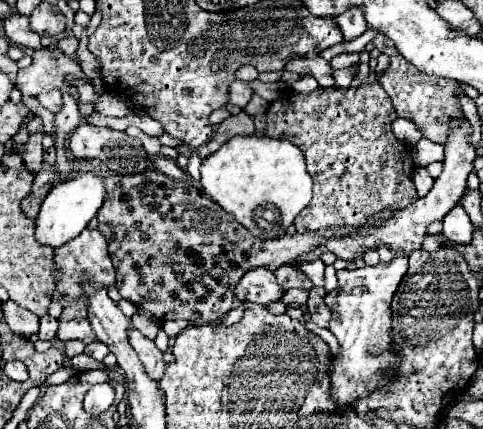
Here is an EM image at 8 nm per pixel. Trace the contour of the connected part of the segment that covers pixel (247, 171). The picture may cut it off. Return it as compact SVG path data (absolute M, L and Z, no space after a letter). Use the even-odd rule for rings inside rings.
M236 135L226 141L216 153L212 153L202 163L202 187L204 191L230 215L236 217L254 237L260 239L276 239L286 233L286 229L294 223L294 217L310 203L312 199L312 179L306 173L306 163L302 151L286 141L286 139L272 139L272 137L242 137Z

